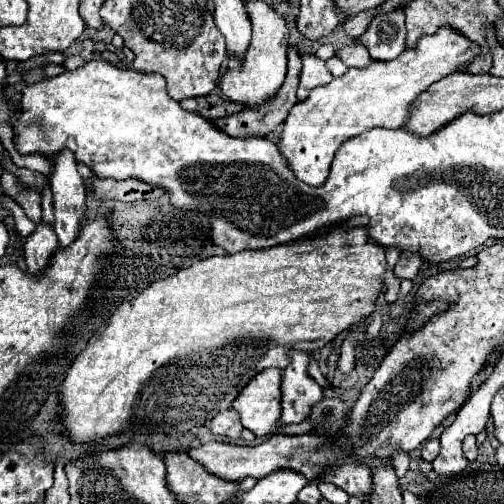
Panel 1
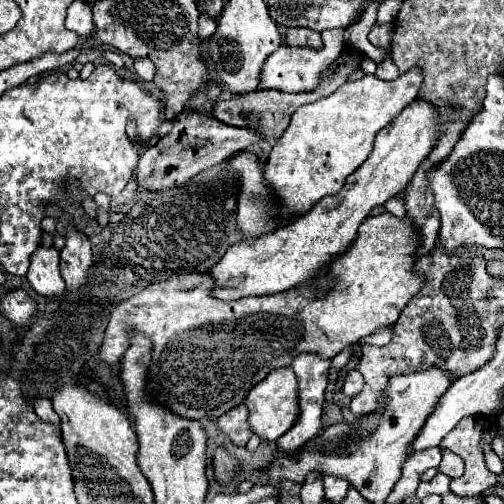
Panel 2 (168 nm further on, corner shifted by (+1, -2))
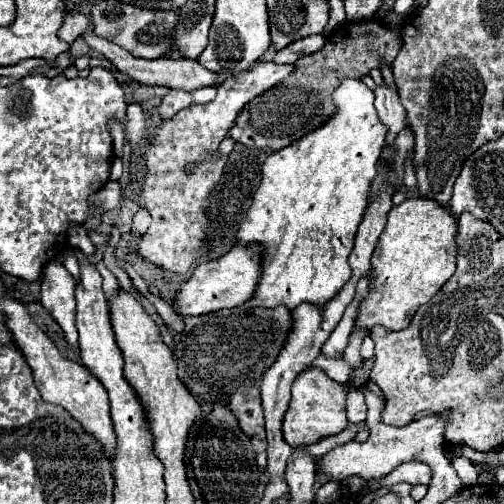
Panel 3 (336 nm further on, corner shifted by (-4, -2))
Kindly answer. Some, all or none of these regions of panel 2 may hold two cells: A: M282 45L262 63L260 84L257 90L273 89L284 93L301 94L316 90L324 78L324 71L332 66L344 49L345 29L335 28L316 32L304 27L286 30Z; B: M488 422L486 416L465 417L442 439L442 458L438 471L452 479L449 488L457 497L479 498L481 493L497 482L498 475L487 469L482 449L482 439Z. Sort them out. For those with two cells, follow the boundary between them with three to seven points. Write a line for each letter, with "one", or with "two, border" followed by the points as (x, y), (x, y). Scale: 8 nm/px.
A: two, border (321, 32), (322, 46), (318, 49), (306, 46), (287, 46), (282, 43)
B: two, border (442, 448), (451, 450), (464, 462), (462, 475), (452, 479)

